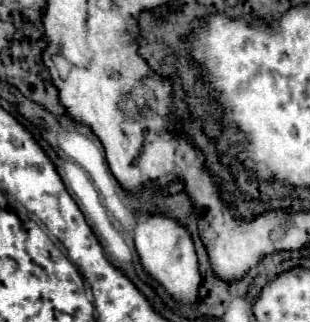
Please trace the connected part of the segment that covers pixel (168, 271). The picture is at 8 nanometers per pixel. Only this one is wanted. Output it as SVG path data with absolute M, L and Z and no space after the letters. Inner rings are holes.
M150 213L138 223L134 231L134 243L142 265L150 273L150 277L154 277L174 299L196 303L198 285L202 279L198 273L196 247L186 225L182 225L178 219L166 217L164 213Z

